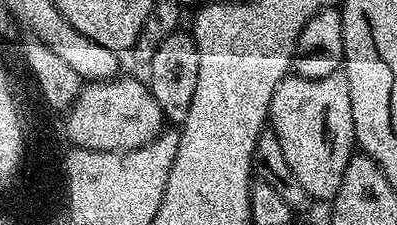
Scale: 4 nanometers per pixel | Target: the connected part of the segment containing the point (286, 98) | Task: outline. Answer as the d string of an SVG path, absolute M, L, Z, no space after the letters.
M292 73L285 76L271 97L268 122L295 173L295 181L307 189L310 200L332 201L343 185L343 169L355 154L351 93L344 74L308 79Z

